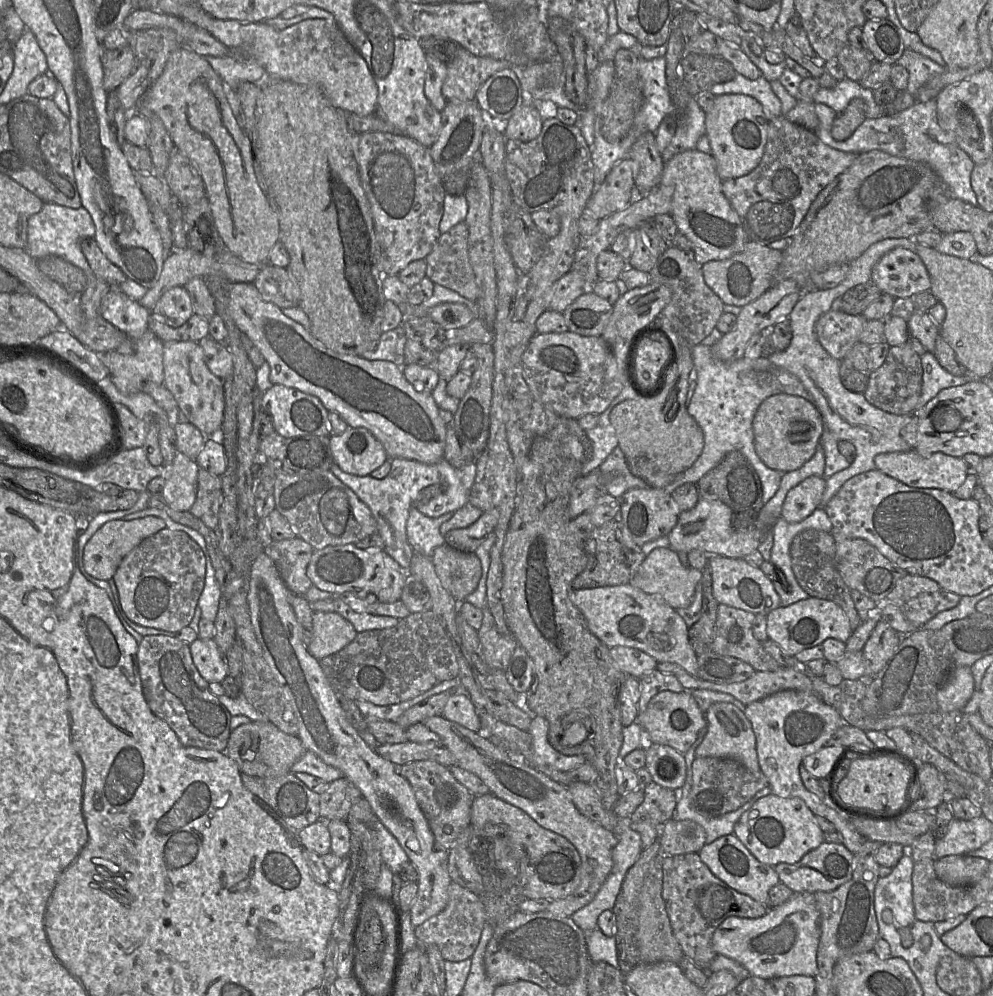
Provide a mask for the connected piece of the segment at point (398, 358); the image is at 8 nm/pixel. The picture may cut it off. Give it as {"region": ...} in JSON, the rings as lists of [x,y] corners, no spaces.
{"region":[[[403,326],[383,332],[375,350],[362,355],[367,360],[385,360],[405,366],[406,334]]]}

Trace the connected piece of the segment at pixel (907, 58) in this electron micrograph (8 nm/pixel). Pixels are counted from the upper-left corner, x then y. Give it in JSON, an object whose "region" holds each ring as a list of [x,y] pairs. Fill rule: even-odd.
{"region":[[[905,49],[897,63],[904,66],[909,72],[907,91],[913,96],[932,76],[945,70],[945,67],[911,49]]]}

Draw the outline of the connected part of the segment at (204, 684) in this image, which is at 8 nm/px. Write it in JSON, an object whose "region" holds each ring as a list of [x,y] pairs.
{"region":[[[164,635],[143,636],[137,651],[138,670],[143,693],[151,711],[164,720],[176,733],[182,745],[225,752],[231,733],[232,715],[209,689],[209,683],[197,670],[189,645],[177,638]]]}

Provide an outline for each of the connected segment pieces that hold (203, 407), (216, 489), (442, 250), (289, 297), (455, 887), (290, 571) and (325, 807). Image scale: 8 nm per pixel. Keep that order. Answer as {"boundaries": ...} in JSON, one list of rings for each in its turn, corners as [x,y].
{"boundaries":[[[[163,342],[163,374],[163,385],[174,396],[180,416],[197,427],[206,437],[219,434],[224,415],[224,380],[209,370],[199,343]]],[[[199,467],[196,499],[190,512],[208,528],[218,525],[219,508],[223,500],[221,476],[215,476]]],[[[460,222],[449,231],[441,233],[433,250],[425,258],[427,263],[426,277],[434,284],[451,289],[461,296],[474,301],[480,300],[480,288],[470,263],[468,253],[468,226],[466,222]]],[[[264,263],[253,284],[264,300],[279,308],[299,307],[299,288],[287,267]]],[[[452,881],[448,888],[448,903],[438,914],[415,927],[418,943],[435,945],[446,961],[459,962],[470,959],[475,952],[482,931],[489,919],[481,897]]],[[[298,536],[272,541],[265,547],[265,552],[273,560],[281,579],[295,595],[305,595],[313,585],[307,576],[307,566],[313,551],[314,548]]],[[[345,776],[330,782],[320,794],[320,819],[346,820],[351,807],[361,798],[361,791]]]]}

